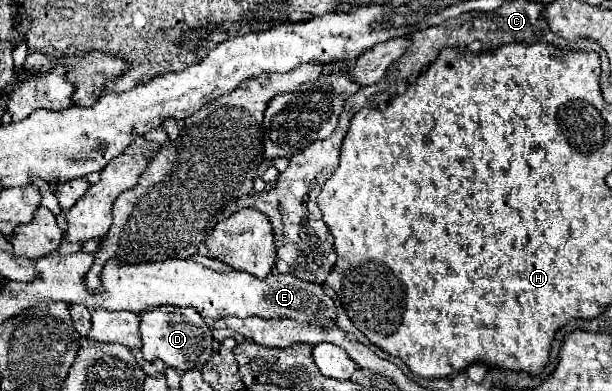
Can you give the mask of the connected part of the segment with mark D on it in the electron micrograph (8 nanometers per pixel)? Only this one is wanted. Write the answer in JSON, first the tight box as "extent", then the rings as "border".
{"extent":[140,306,212,372],"border":[[[159,306],[140,314],[140,336],[144,340],[144,358],[148,362],[162,360],[166,366],[186,372],[200,370],[212,356],[212,330],[192,307]]]}

